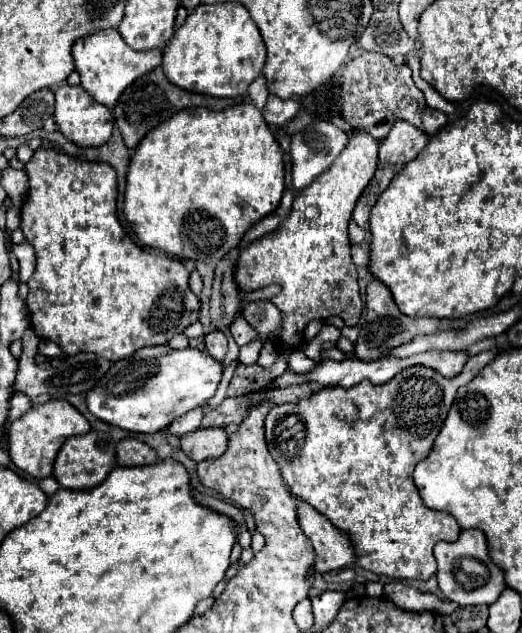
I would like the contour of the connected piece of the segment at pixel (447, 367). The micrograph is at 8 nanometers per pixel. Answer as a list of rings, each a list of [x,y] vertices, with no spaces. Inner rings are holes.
[[[424,352],[418,356],[412,356],[412,364],[430,366],[446,378],[454,378],[462,370],[466,360],[468,360],[466,352]]]

